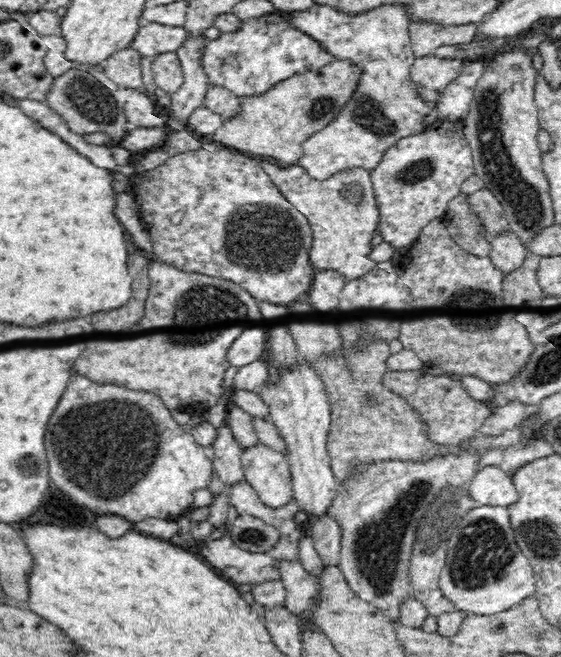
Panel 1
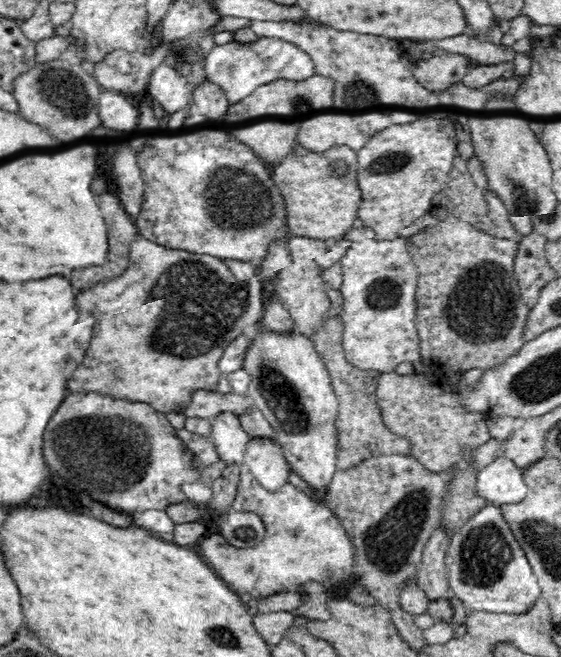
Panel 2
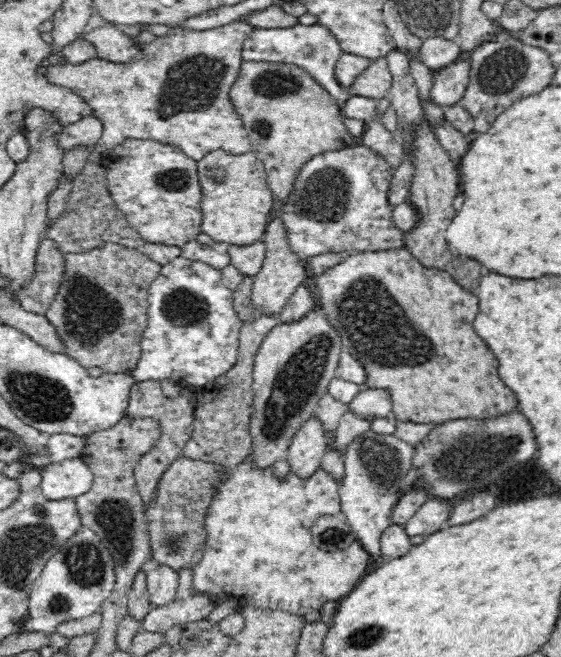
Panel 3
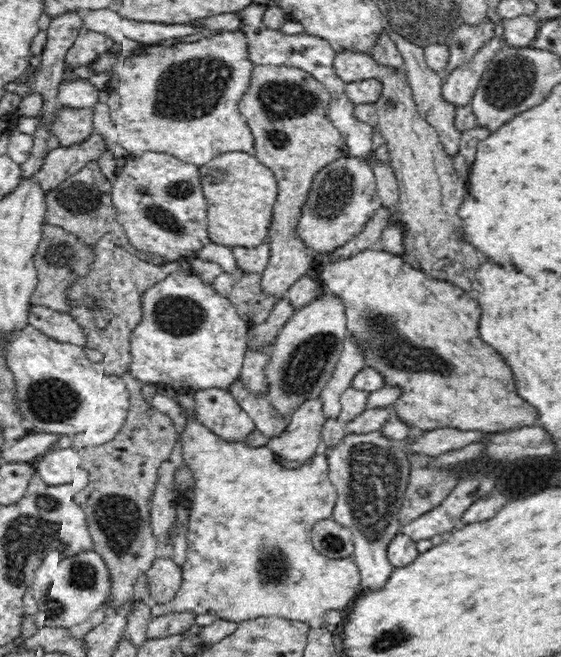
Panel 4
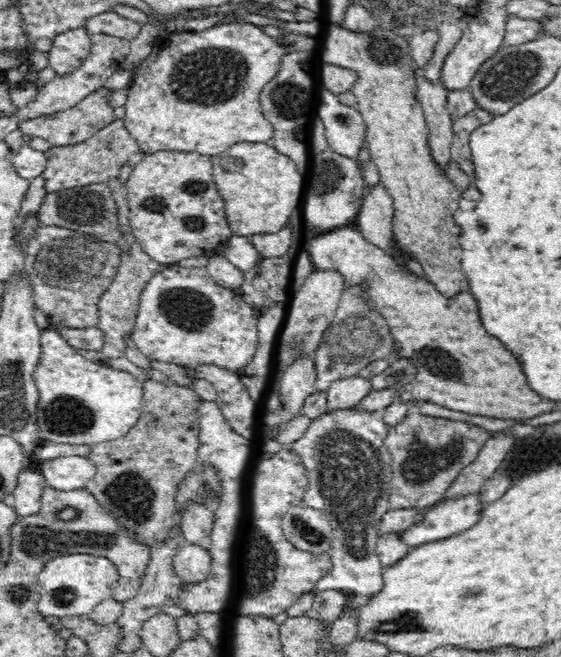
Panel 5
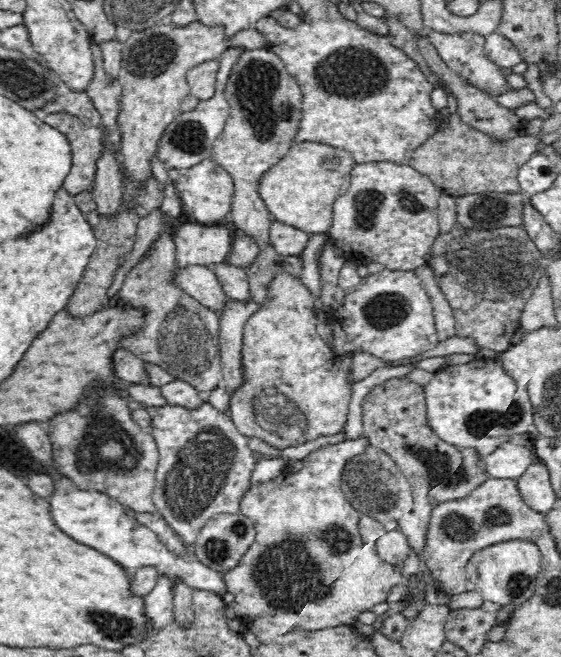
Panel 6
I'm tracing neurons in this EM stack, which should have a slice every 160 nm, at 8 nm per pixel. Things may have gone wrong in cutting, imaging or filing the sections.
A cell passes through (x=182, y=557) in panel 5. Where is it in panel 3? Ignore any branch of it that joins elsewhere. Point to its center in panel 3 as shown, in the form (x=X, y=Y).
(x=162, y=581)

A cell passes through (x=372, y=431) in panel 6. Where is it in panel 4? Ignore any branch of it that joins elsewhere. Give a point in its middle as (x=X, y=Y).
(x=122, y=474)

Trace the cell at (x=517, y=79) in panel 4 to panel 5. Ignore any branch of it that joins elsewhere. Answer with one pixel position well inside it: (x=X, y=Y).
(x=514, y=73)

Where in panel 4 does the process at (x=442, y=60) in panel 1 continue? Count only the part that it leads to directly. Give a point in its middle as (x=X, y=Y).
(x=105, y=21)

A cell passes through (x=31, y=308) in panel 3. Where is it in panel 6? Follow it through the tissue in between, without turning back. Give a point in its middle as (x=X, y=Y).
(x=487, y=275)

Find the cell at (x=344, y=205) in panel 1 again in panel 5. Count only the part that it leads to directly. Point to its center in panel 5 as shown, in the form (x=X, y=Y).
(x=260, y=186)

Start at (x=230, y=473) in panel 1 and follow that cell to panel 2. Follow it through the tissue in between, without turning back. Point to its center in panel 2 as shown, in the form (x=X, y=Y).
(x=231, y=440)

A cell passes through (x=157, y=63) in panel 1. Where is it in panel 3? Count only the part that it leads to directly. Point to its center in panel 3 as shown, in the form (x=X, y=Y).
(x=374, y=82)

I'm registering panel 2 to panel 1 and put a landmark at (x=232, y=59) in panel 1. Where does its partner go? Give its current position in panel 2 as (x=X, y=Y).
(x=228, y=69)

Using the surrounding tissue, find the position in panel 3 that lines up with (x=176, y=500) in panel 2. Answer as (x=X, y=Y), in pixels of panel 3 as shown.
(x=394, y=506)

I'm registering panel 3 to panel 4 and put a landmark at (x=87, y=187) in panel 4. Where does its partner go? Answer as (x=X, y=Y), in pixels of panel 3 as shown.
(x=86, y=195)

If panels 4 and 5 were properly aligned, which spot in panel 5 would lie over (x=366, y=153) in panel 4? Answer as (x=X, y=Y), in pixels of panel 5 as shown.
(x=350, y=143)

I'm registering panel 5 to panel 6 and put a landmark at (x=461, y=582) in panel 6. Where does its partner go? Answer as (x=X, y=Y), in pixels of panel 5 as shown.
(x=120, y=590)

